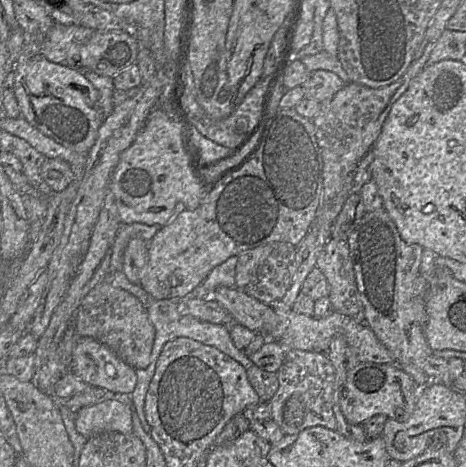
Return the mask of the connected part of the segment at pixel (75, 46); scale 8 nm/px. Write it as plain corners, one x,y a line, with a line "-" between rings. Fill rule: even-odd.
54,23
45,35
39,54
53,63
76,67
74,56
89,41
95,30
79,25

